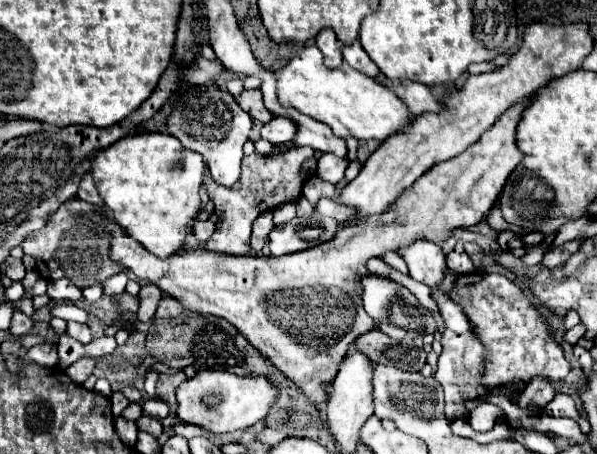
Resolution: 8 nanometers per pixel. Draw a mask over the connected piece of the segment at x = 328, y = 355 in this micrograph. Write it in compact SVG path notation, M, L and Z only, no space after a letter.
M513 105L477 143L461 155L431 167L413 187L403 191L389 211L363 219L357 217L339 229L329 243L295 255L251 257L187 249L159 259L123 233L117 223L101 215L91 215L91 221L111 231L111 261L133 271L137 279L155 283L185 309L227 319L319 407L329 399L329 385L349 345L359 335L375 329L375 321L363 311L363 301L359 299L359 275L369 273L365 267L367 259L381 257L417 239L443 243L453 229L477 225L493 207L511 171L519 165L521 153L515 143L515 129L525 105Z

